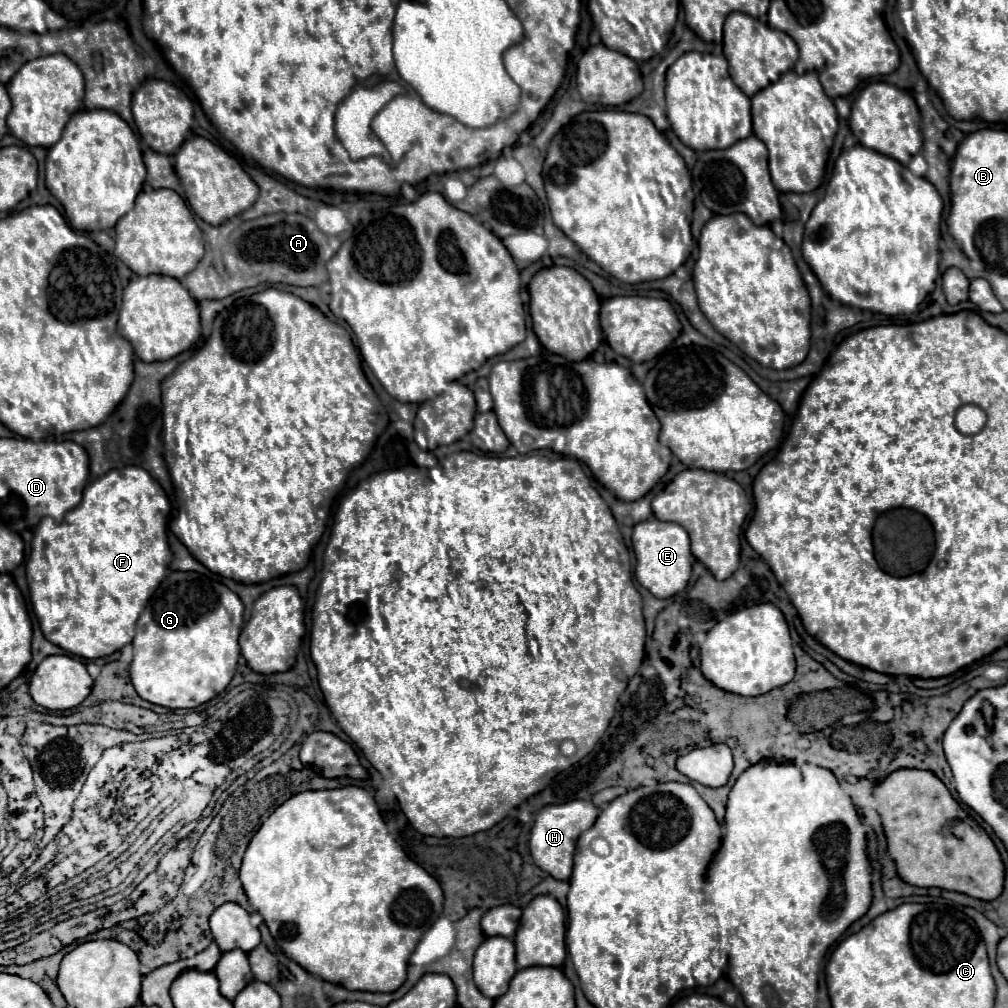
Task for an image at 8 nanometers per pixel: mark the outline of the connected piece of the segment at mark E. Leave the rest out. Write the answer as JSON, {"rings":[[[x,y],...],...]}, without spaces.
{"rings":[[[654,516],[638,522],[632,532],[632,548],[636,554],[636,578],[656,598],[670,598],[686,588],[692,572],[692,552],[688,532],[680,524],[662,522]]]}

